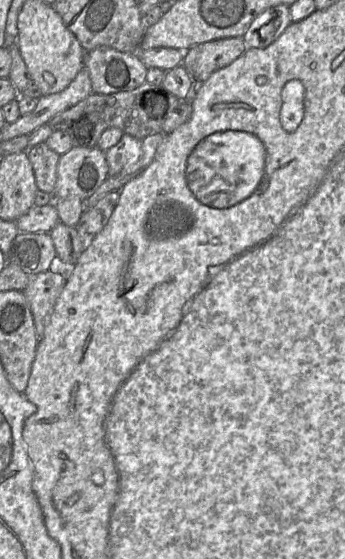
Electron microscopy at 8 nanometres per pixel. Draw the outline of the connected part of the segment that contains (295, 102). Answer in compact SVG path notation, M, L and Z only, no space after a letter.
M298 79L288 81L281 92L281 123L285 130L294 131L304 115L305 87Z

